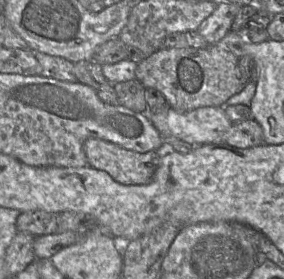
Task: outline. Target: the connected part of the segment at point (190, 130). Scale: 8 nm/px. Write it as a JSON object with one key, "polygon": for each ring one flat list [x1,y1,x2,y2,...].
{"polygon":[[168,107,147,113,150,121,163,138,176,137,194,146,222,142,224,134,232,125,224,107,201,107,188,112,177,112]]}

